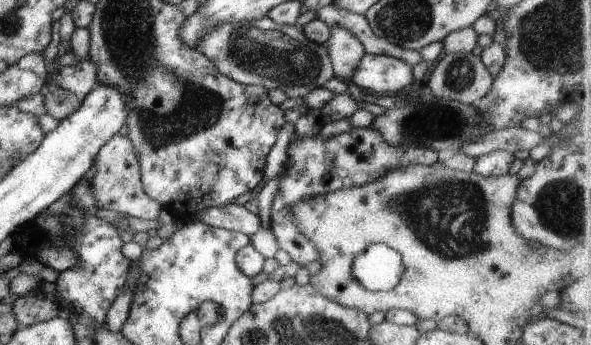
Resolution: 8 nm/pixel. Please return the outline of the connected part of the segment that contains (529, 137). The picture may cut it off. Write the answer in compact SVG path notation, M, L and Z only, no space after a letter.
M521 127L495 129L487 132L485 136L482 135L479 142L473 142L473 144L467 144L465 148L461 148L461 153L475 160L495 150L509 152L513 155L519 150L530 151L539 144L543 144L544 140L543 134L527 131Z

